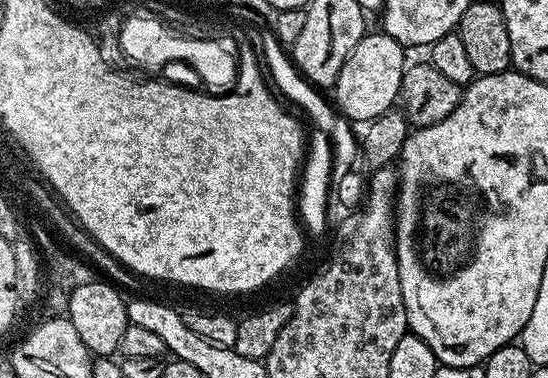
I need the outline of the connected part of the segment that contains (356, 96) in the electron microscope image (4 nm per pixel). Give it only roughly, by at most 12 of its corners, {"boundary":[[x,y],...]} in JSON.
{"boundary":[[367,31],[332,89],[337,111],[369,122],[399,103],[407,49]]}

